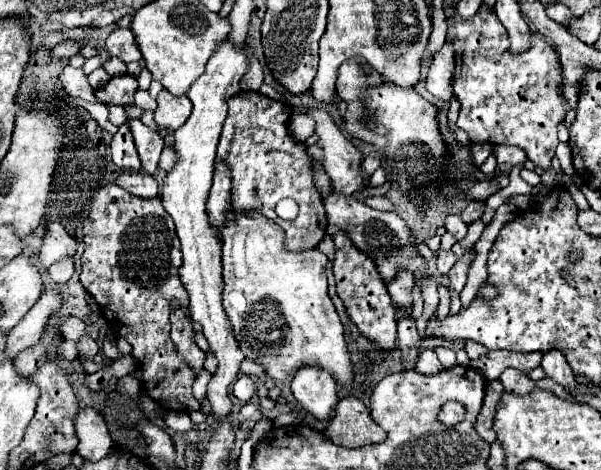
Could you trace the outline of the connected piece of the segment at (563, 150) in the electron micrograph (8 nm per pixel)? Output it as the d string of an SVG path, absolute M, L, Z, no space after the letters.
M560 142L556 148L555 156L558 158L565 174L567 175L575 174L575 169L572 164L572 152L568 143Z

